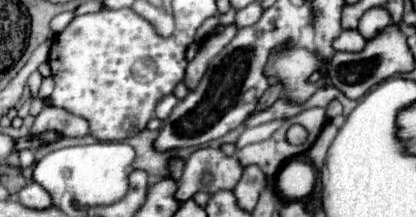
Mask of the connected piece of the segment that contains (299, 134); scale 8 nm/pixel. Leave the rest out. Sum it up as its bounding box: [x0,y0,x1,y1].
[286,124,306,144]

